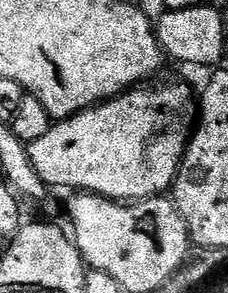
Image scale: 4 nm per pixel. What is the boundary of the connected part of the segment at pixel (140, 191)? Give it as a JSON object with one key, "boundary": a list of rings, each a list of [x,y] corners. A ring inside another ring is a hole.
{"boundary":[[[160,84],[157,88],[148,88],[152,86],[137,86],[120,96],[116,96],[113,100],[105,100],[103,104],[96,105],[95,108],[87,108],[84,112],[72,116],[69,120],[61,120],[53,123],[52,128],[46,134],[42,134],[42,138],[38,138],[38,142],[28,145],[28,153],[30,154],[30,162],[34,166],[34,170],[38,174],[38,178],[42,178],[42,182],[49,189],[52,188],[72,188],[76,192],[93,192],[99,196],[105,196],[111,200],[119,200],[121,202],[135,202],[138,200],[150,200],[160,198],[171,189],[172,184],[176,181],[176,175],[180,169],[180,163],[184,158],[184,152],[188,149],[188,142],[192,138],[193,131],[196,127],[198,119],[198,100],[192,92],[184,84]]]}

